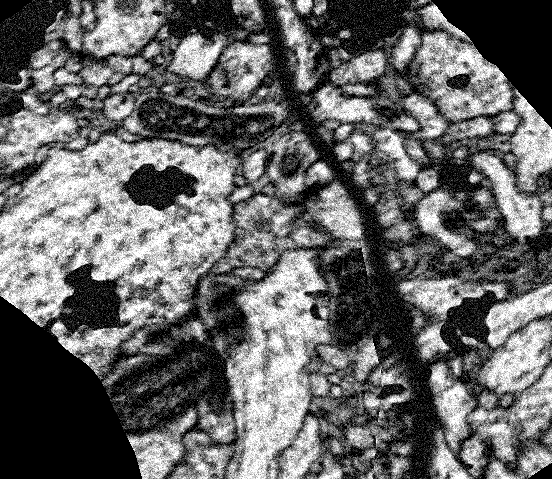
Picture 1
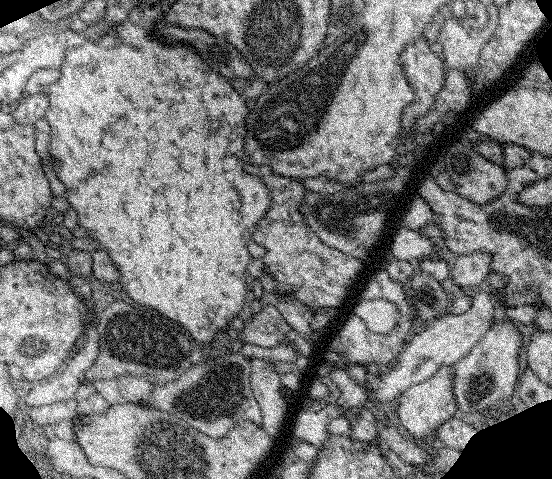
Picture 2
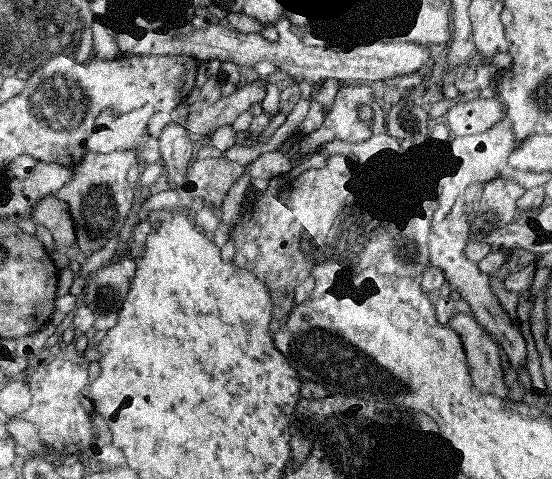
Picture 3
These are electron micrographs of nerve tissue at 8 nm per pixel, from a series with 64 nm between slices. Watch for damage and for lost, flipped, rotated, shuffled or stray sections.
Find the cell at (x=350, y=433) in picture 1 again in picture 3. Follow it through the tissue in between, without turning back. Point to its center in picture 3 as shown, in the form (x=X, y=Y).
(x=519, y=282)

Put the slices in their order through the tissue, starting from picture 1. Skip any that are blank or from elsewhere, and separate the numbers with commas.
1, 3, 2

